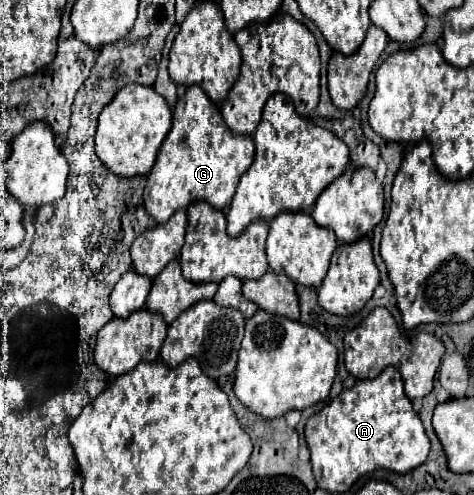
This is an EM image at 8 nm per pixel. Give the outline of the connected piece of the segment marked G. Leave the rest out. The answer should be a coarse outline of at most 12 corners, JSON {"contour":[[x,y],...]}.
{"contour":[[191,85],[147,175],[157,223],[205,199],[225,209],[253,139]]}

